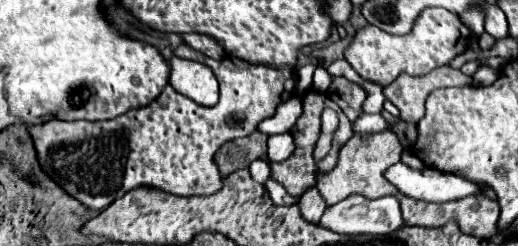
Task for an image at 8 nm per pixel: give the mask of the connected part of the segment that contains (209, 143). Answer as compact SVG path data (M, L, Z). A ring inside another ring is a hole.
M180 44L174 54L212 68L220 84L220 100L216 106L198 106L172 86L166 86L162 96L152 104L128 110L112 120L50 120L48 124L28 128L44 172L94 212L110 206L116 198L138 186L158 188L176 196L210 196L218 192L222 188L222 176L214 162L218 148L234 138L250 136L296 90L290 68L278 70L232 56L212 60L188 44ZM286 90L290 90L290 96L282 96Z

